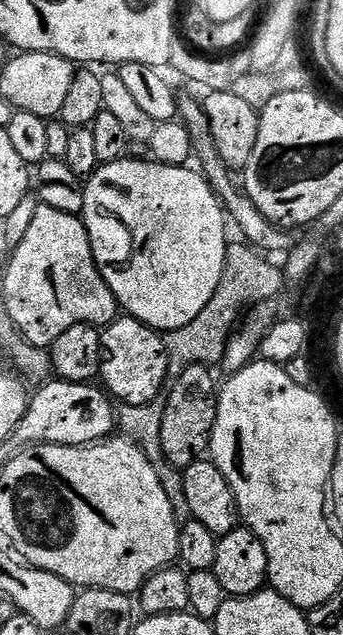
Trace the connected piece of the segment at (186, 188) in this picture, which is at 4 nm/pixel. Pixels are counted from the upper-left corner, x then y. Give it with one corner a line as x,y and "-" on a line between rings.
128,156
116,162
102,163
86,179
81,217
92,244
99,242
99,213
112,214
131,233
131,255
128,258
126,240
111,238
107,246
93,245
95,263
105,284
130,317
144,322
152,330
170,332
197,320
205,304
213,300
213,292
217,292
217,284
221,284
227,259
229,219
223,203
211,191
202,173
191,171
187,166
167,167
154,160
146,161
138,162
134,156

